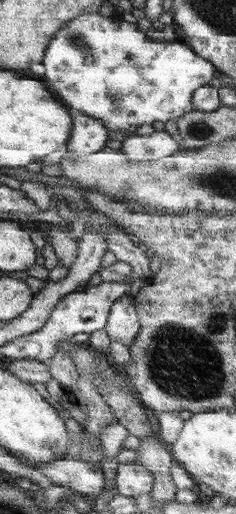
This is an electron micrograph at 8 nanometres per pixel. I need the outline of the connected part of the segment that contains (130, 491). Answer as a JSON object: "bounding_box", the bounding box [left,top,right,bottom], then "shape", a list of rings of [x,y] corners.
{"bounding_box":[115,463,154,497],"shape":[[[139,463],[120,465],[115,481],[118,492],[127,497],[151,493],[154,489],[154,474]]]}

